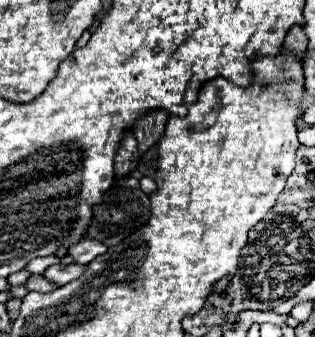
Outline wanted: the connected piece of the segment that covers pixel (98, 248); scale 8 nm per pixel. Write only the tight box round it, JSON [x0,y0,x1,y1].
[68,240,106,264]

